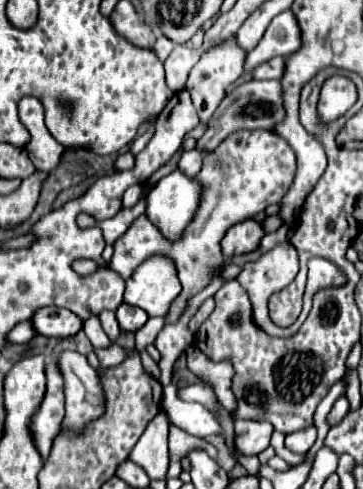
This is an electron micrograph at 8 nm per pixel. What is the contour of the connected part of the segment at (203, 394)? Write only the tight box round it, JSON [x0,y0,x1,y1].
[179,379,217,413]

